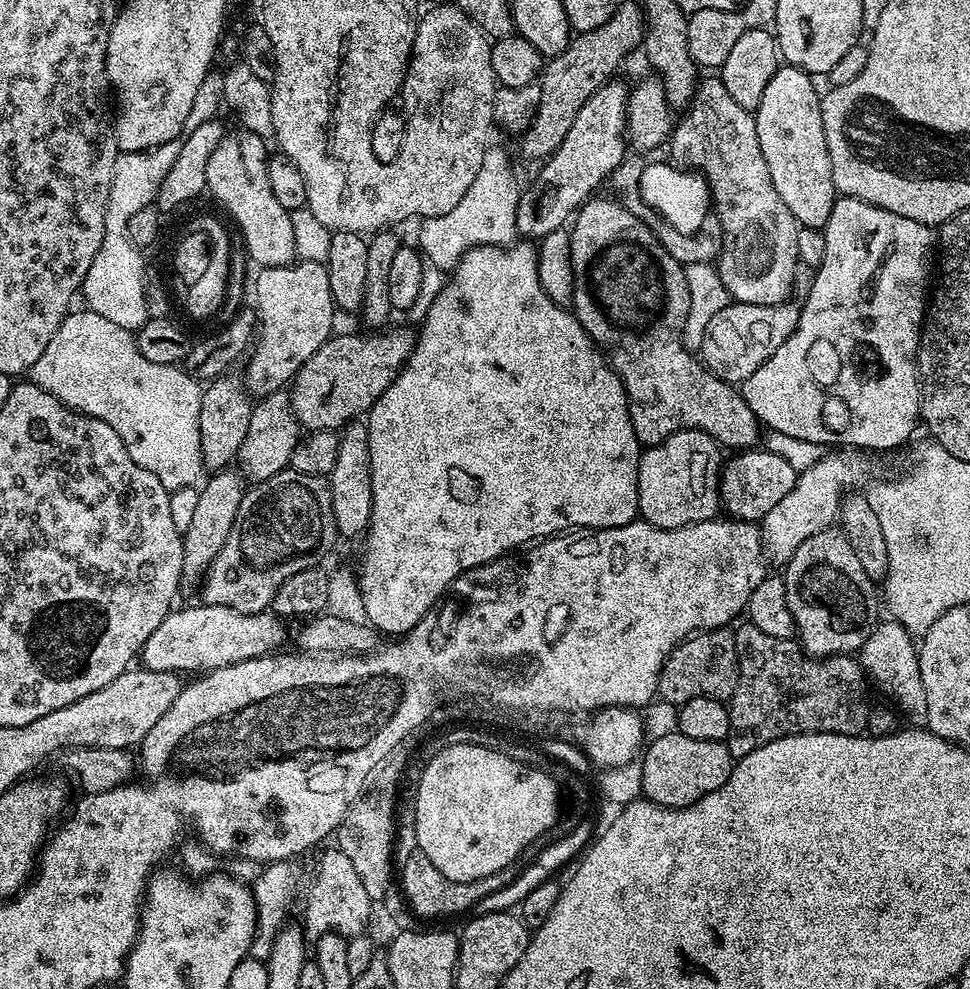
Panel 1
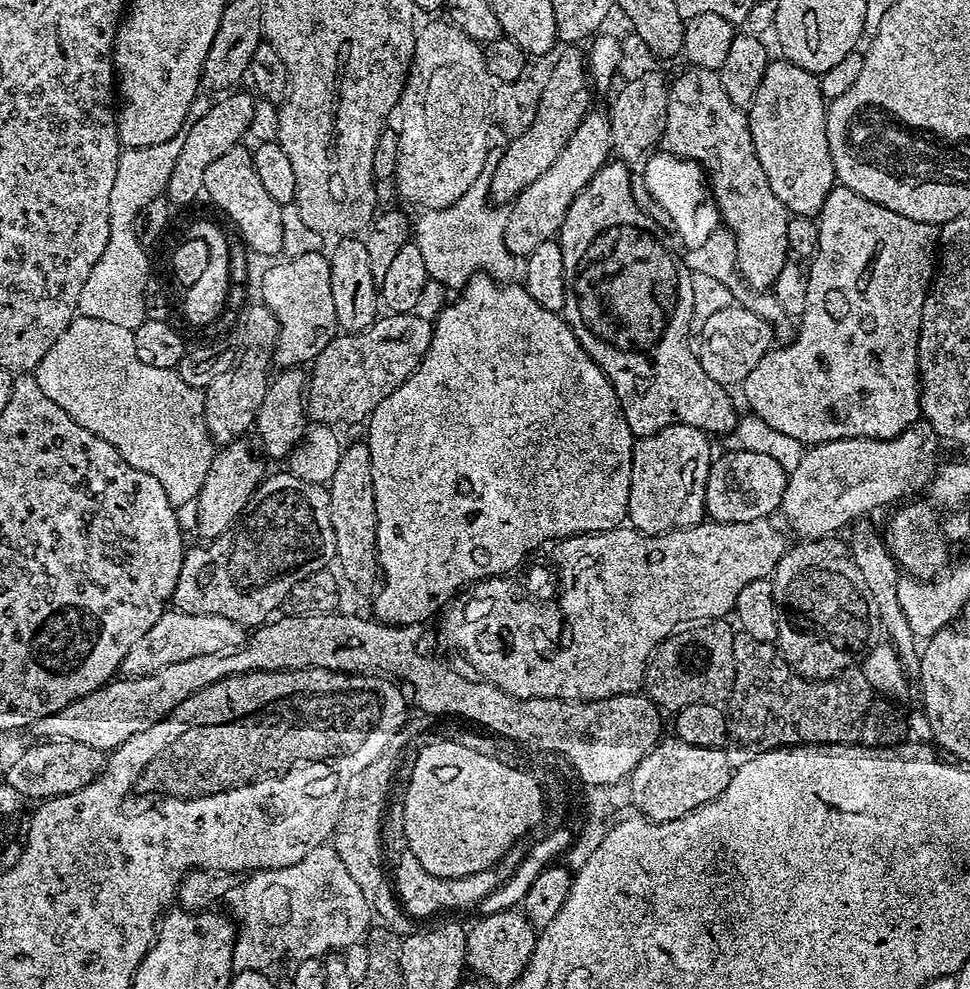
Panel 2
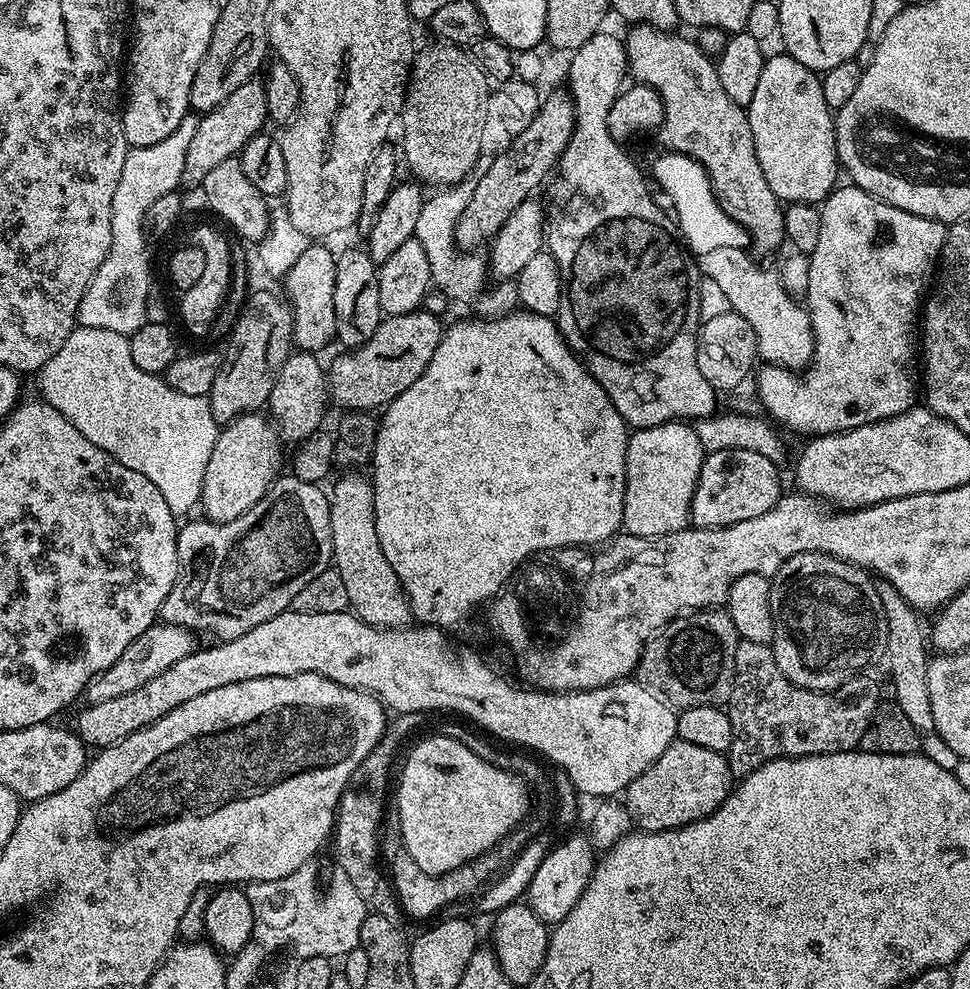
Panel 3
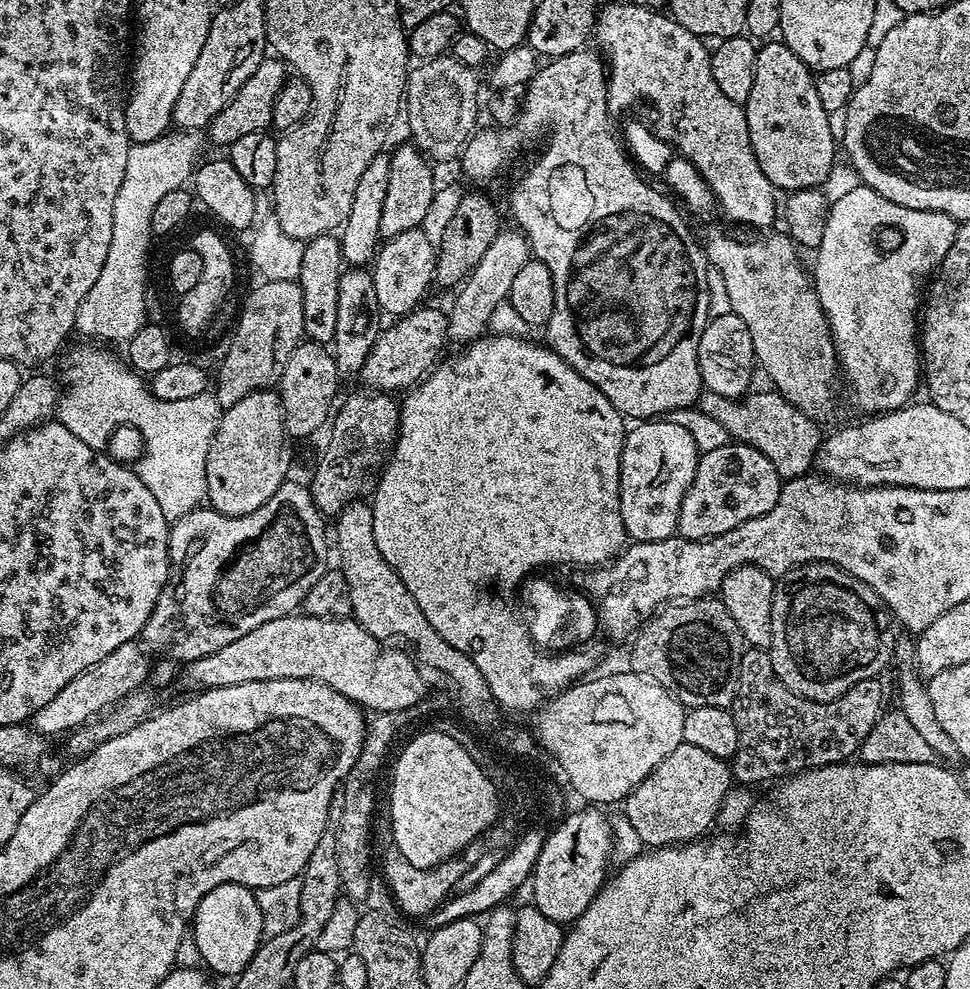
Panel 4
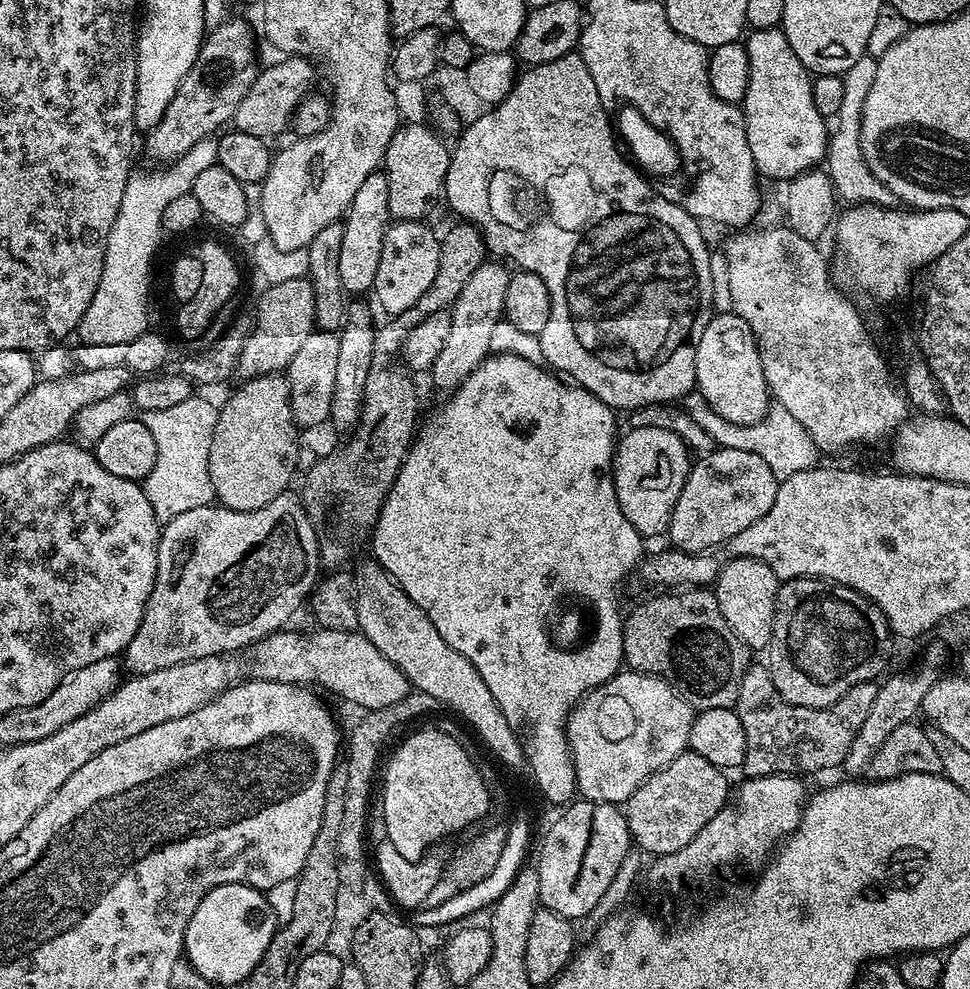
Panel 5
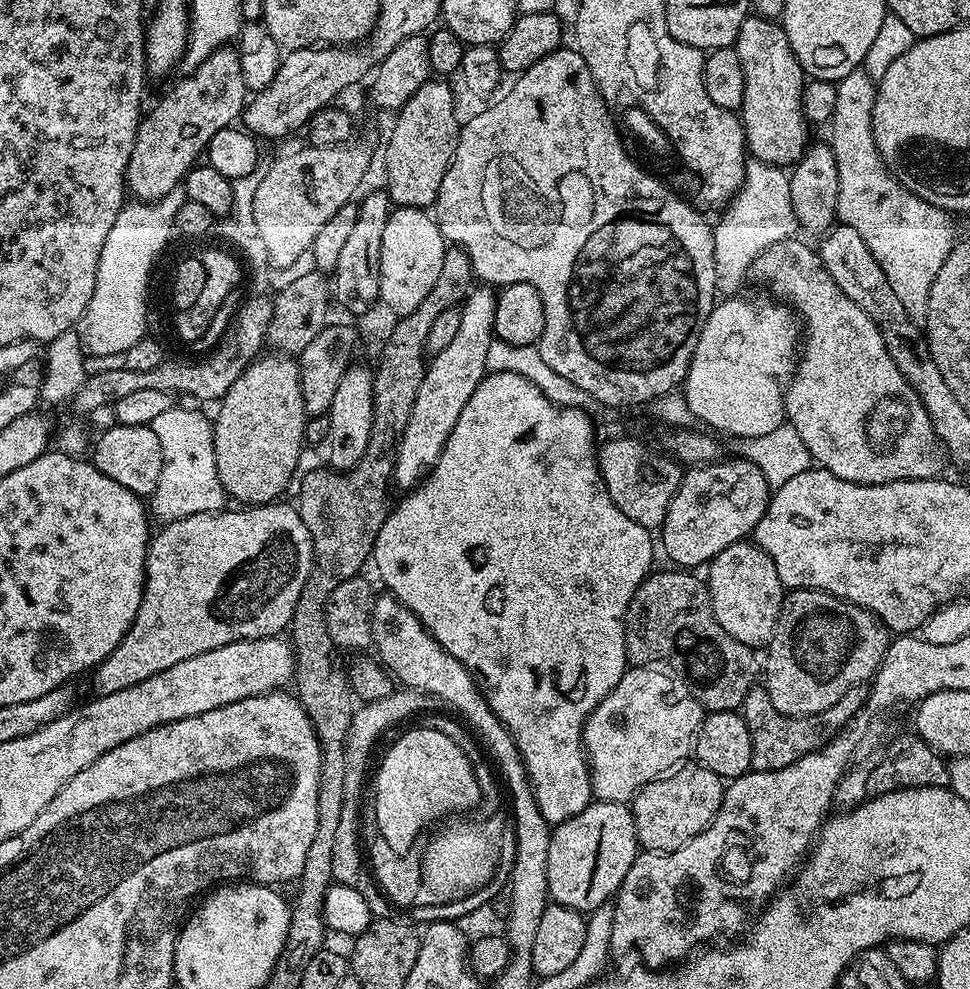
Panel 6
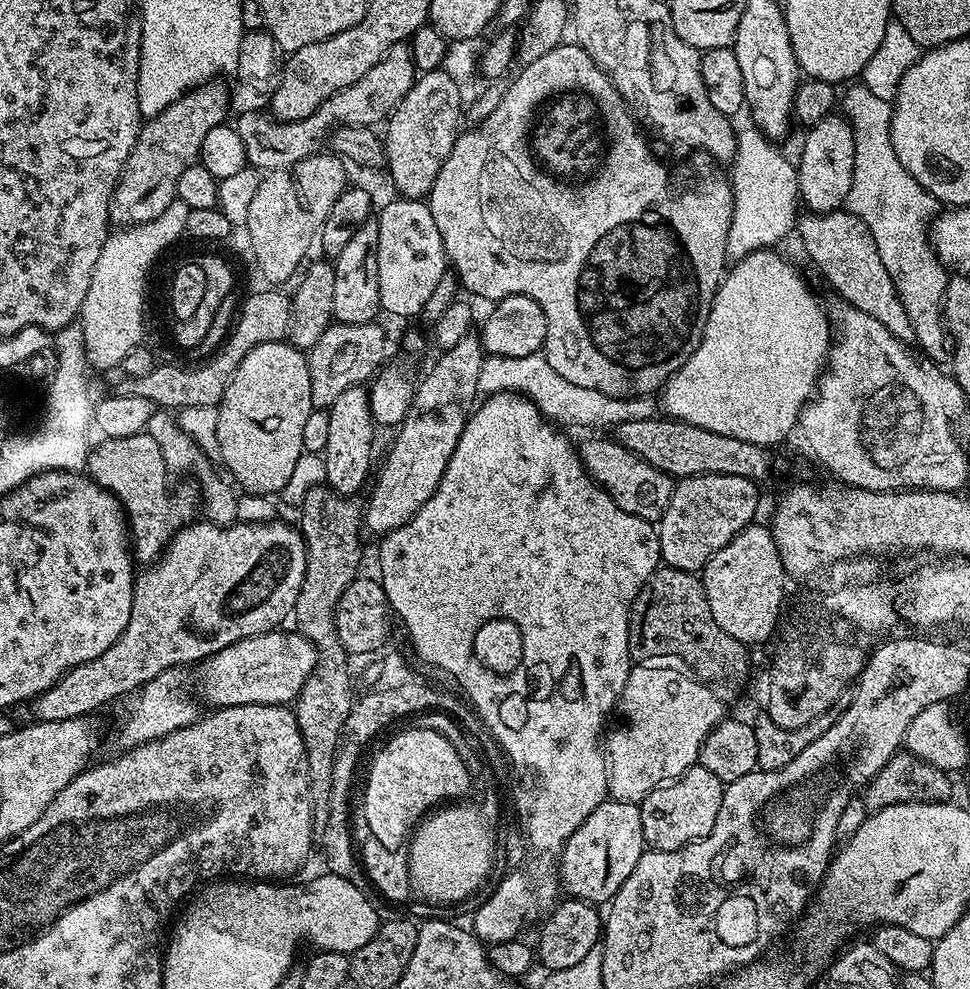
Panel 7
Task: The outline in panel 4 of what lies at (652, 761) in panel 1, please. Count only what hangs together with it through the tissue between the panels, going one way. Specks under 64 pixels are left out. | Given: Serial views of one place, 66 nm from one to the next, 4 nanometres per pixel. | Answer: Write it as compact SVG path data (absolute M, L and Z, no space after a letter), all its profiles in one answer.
M683 743L678 750L666 754L666 758L662 758L662 762L658 762L658 766L654 766L654 770L650 770L642 782L638 782L638 786L622 802L622 814L630 818L630 826L634 826L641 845L649 849L684 844L703 837L709 831L707 828L717 823L722 802L733 787L734 777L729 761L714 758L714 754L701 750L699 746Z

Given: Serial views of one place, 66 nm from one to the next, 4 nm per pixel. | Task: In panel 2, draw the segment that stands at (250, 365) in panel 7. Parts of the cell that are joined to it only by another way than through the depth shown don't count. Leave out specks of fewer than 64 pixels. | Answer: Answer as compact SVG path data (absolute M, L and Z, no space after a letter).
M241 438L223 445L213 455L210 470L206 470L206 482L202 482L202 490L194 501L196 528L204 535L205 541L217 540L244 513L244 507L256 493L256 487L264 481L265 461L252 453L252 448L246 441L247 439Z

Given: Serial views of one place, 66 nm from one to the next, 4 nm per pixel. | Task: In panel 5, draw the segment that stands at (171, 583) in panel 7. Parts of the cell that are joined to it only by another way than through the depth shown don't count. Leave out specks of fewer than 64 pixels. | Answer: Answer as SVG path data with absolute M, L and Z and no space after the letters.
M289 490L278 494L278 498L274 498L274 502L266 502L266 506L249 512L235 512L229 508L217 506L215 503L198 506L198 510L186 510L186 514L178 514L178 518L167 521L160 529L158 570L154 578L154 590L146 602L146 610L142 614L138 634L134 634L134 638L130 638L128 647L122 653L123 667L127 671L129 668L129 673L132 676L141 676L142 674L150 674L154 670L166 670L166 666L178 666L178 662L190 662L207 656L233 654L232 652L244 647L247 649L264 636L268 636L271 632L281 631L287 625L284 623L299 610L300 603L303 600L305 603L309 599L312 589L318 583L320 571L322 572L322 565L320 563L318 538L314 534L314 526L306 514L304 504L295 491Z

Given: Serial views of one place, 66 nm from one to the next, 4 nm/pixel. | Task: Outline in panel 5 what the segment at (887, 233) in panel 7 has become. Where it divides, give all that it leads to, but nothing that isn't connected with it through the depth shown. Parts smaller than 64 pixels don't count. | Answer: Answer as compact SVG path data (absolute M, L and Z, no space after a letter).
M864 53L862 58L858 58L857 62L854 62L854 65L842 74L845 97L842 98L841 109L836 117L838 128L833 129L829 139L826 153L826 170L836 188L837 195L843 201L845 199L845 203L851 205L861 203L868 206L888 208L895 203L895 196L890 190L886 189L886 186L882 185L878 178L874 178L872 171L869 170L864 160L860 144L862 106L865 105L870 87L874 86L877 62L877 57Z

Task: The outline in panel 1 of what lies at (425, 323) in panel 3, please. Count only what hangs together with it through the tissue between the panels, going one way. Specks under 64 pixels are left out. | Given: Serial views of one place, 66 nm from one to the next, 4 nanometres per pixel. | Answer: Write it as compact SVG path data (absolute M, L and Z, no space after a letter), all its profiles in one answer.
M411 327L392 328L373 331L372 336L340 336L334 334L306 362L296 371L296 377L290 381L290 395L292 397L292 412L296 415L296 421L301 429L309 433L330 431L336 432L343 429L351 420L363 417L378 402L378 398L393 382L396 375L404 369L405 362L416 345L417 333L411 332Z

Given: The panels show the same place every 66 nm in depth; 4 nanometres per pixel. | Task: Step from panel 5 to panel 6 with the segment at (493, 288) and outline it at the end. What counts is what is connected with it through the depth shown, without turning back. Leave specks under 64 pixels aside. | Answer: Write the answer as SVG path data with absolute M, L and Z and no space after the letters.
M473 287L459 307L462 323L458 326L457 336L450 341L450 346L446 346L446 350L435 353L432 360L427 361L414 406L410 410L410 422L406 422L406 430L396 448L396 468L392 471L392 478L397 489L415 488L432 471L454 430L454 422L458 422L458 414L462 414L466 402L470 402L470 394L474 394L474 390L478 390L484 381L488 372L486 354L496 331L496 298L497 293L491 287Z

